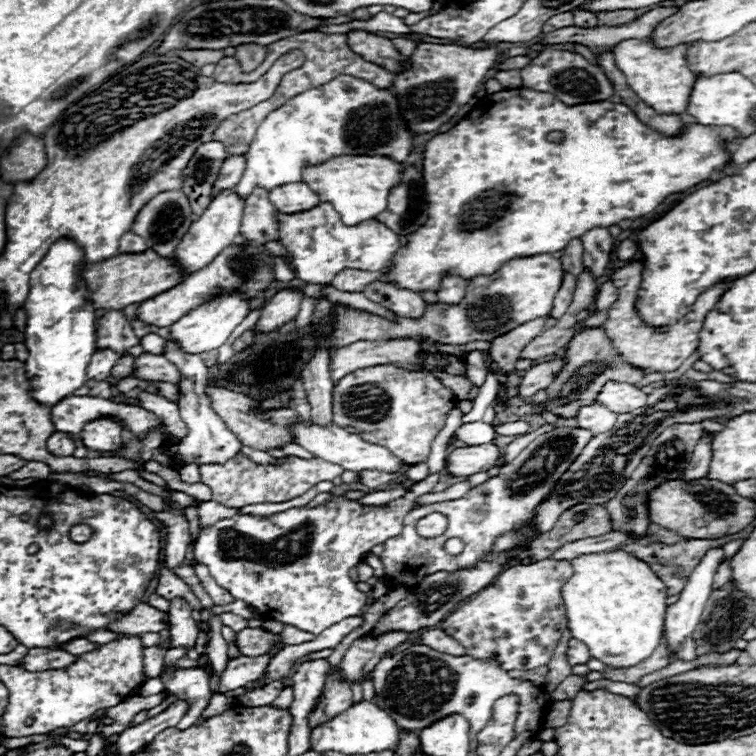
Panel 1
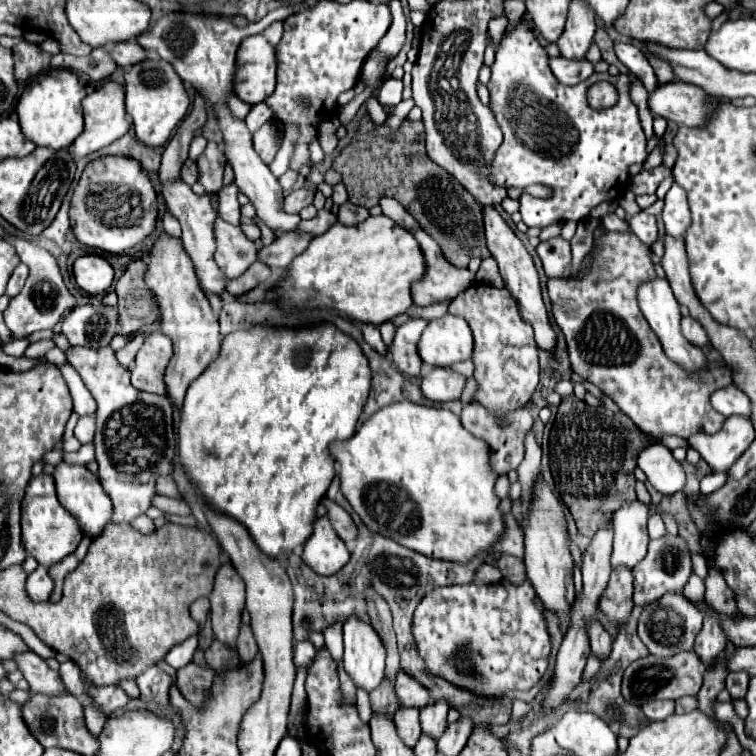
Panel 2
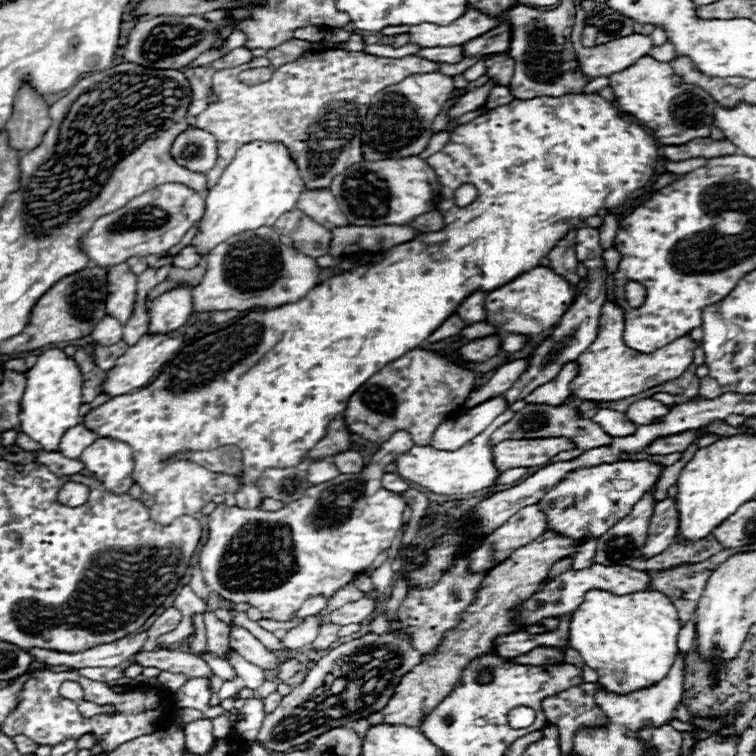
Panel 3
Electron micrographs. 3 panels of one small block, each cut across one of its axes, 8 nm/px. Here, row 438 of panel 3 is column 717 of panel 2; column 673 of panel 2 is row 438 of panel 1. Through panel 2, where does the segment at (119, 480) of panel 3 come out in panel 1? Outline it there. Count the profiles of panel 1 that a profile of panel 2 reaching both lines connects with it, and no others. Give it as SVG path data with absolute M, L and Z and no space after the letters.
M98 418L86 424L78 436L88 450L110 452L122 444L122 424L114 418Z

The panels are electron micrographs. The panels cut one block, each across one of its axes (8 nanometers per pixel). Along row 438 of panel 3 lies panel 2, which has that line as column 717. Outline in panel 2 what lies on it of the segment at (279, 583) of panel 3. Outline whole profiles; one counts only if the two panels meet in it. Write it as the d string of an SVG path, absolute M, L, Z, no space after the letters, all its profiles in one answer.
M726 386L716 390L710 396L710 404L716 412L720 412L722 416L732 416L732 414L740 414L740 416L750 416L750 400L748 396L738 390L736 386Z

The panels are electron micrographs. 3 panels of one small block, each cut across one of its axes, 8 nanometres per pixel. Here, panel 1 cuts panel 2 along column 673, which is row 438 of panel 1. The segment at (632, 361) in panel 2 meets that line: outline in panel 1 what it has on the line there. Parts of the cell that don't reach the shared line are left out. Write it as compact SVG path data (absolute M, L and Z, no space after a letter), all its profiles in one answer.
M370 366L344 376L332 390L332 420L370 444L388 448L404 464L424 462L430 444L454 408L454 394L430 372L408 372L394 366Z

